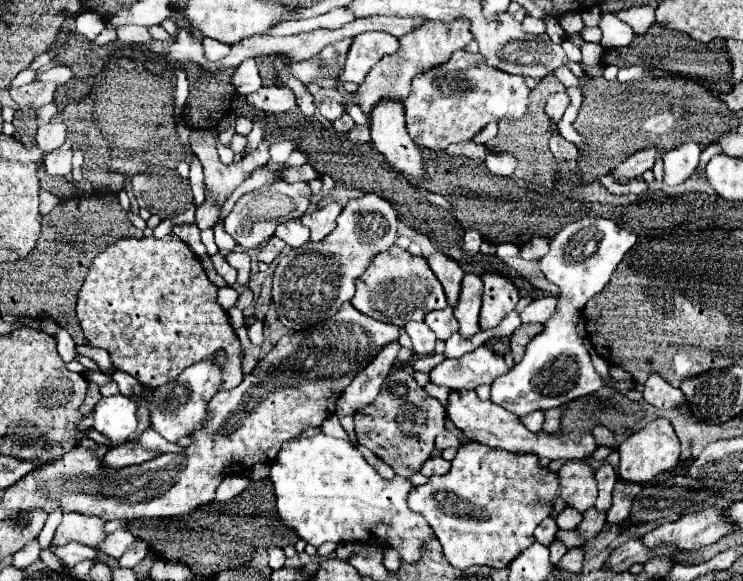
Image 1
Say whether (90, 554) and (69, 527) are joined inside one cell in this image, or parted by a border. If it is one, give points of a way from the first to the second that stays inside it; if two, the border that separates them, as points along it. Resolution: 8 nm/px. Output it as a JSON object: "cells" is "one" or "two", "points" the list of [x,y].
{"cells":"two","points":[[52,547],[65,546],[66,544],[72,542],[79,542],[80,544],[85,544],[86,546],[96,547]]}

